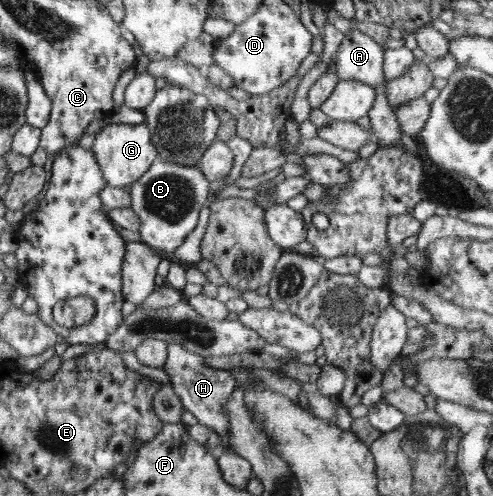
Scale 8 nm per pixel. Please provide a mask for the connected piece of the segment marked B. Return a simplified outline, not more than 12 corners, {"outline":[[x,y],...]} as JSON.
{"outline":[[157,156],[131,185],[141,242],[172,258],[209,200],[199,167]]}

